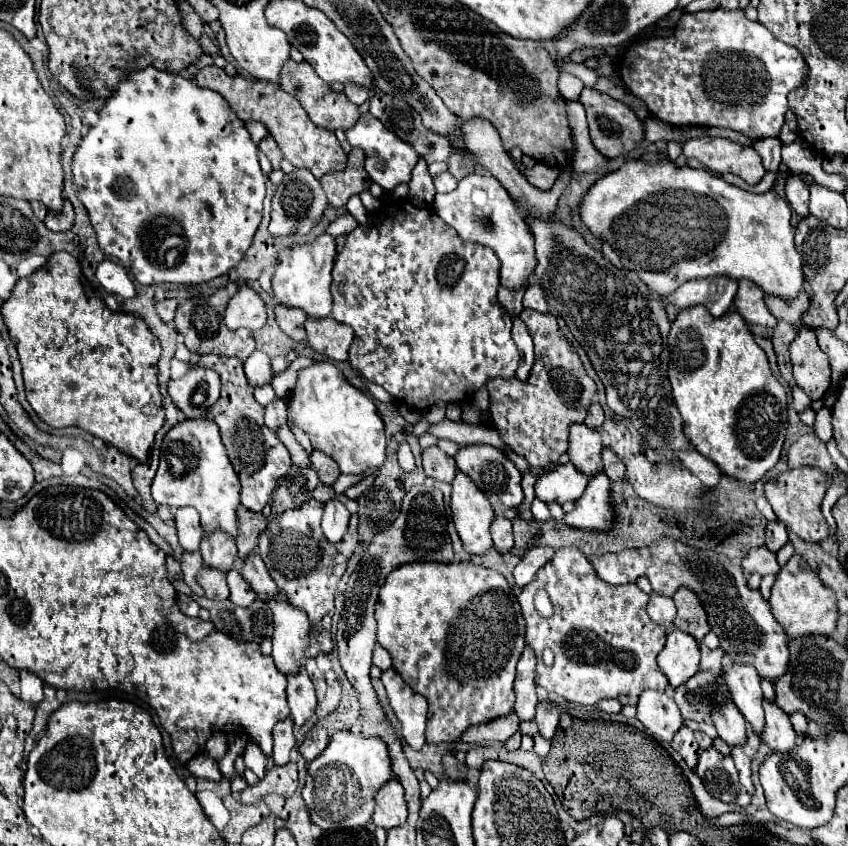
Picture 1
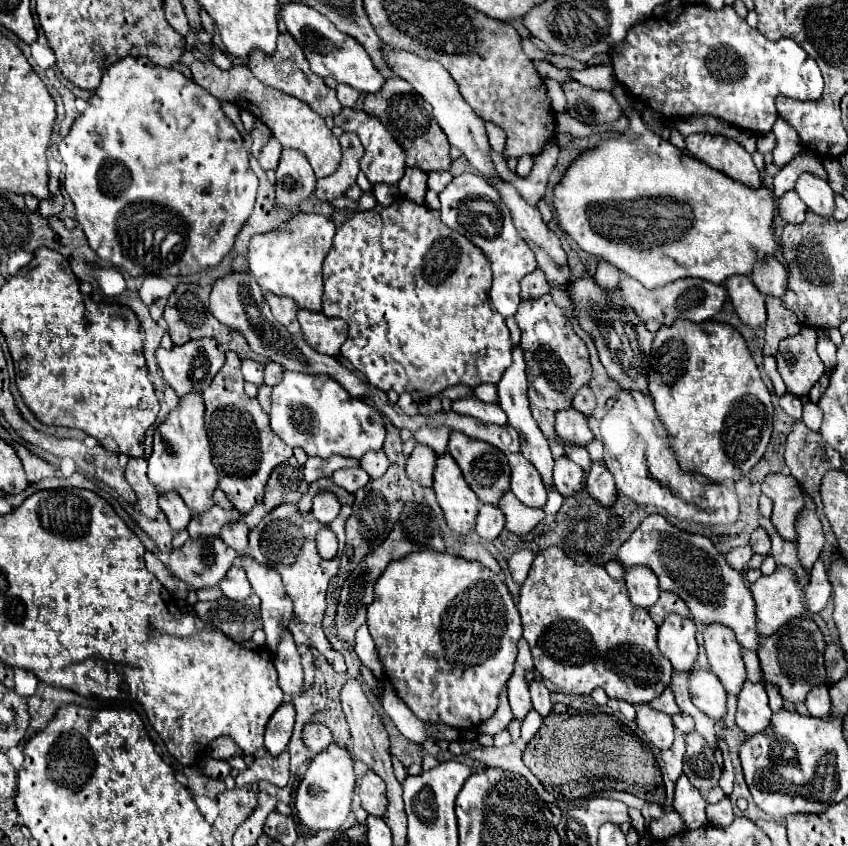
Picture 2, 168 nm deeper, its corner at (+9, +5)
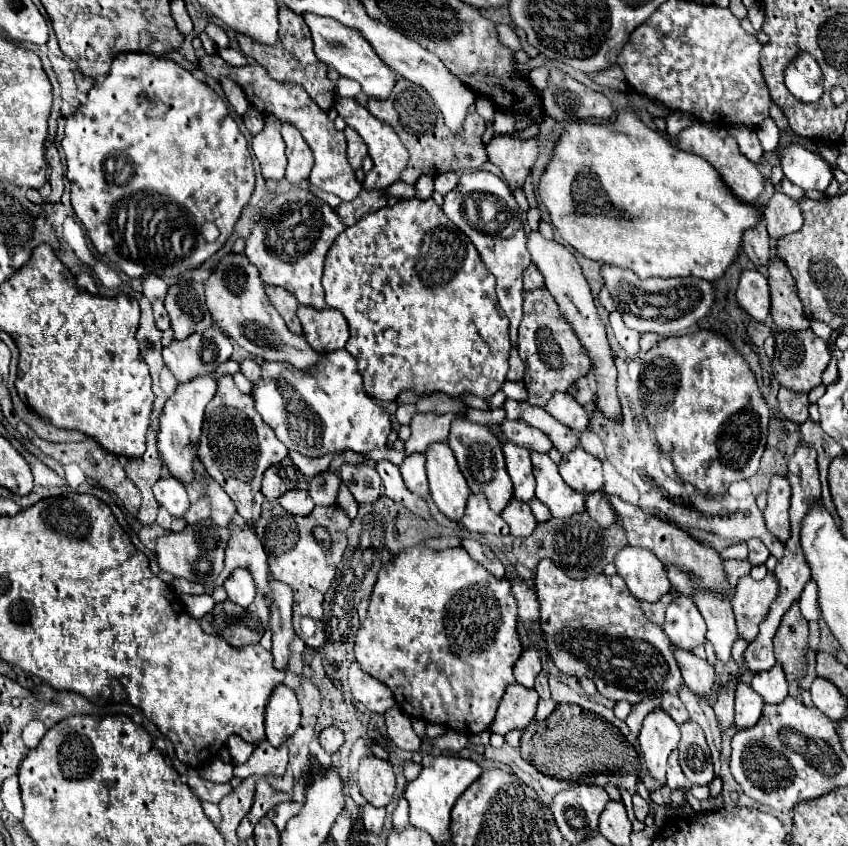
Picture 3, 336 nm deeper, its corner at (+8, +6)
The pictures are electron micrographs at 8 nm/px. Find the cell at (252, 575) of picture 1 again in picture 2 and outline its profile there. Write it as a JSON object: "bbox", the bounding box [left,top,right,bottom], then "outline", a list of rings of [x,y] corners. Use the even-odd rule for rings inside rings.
{"bbox":[220,520,250,558],"outline":[[[238,520],[232,526],[224,526],[224,530],[220,532],[220,538],[224,540],[226,546],[234,548],[242,558],[250,556],[250,550],[248,550],[248,528],[246,528],[244,520]]]}

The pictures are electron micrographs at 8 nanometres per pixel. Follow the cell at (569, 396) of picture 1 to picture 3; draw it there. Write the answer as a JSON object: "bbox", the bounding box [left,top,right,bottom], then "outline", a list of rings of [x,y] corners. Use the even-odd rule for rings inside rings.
{"bbox":[519,287,589,407],"outline":[[[545,287],[523,291],[523,321],[519,327],[519,357],[525,363],[525,385],[529,391],[529,403],[545,407],[551,393],[567,391],[577,377],[589,373],[589,357],[581,349],[577,335],[561,317],[557,303]]]}

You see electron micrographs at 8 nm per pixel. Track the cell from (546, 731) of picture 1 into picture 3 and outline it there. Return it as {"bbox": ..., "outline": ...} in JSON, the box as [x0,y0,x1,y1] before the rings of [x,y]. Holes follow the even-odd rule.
{"bbox":[535,671,551,699],"outline":[[[541,671],[539,675],[537,675],[537,679],[535,679],[535,691],[539,693],[539,697],[541,699],[549,699],[551,695],[549,695],[549,683],[547,683],[547,675]]]}

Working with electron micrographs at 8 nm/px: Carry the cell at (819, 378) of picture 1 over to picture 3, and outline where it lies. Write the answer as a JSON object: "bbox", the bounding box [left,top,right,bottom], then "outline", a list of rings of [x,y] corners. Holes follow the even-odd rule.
{"bbox":[771,329,831,393],"outline":[[[811,329],[805,331],[779,331],[775,333],[775,357],[771,361],[775,379],[795,391],[795,393],[809,393],[813,387],[821,385],[821,373],[831,361],[831,353],[827,349],[827,343],[817,337]]]}

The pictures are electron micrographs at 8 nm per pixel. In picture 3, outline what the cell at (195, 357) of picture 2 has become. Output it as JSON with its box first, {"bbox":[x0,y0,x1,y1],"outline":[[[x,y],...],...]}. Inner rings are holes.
{"bbox":[163,327,233,383],"outline":[[[209,327],[203,333],[193,333],[183,341],[173,341],[169,347],[163,347],[163,361],[171,369],[175,379],[179,383],[185,383],[185,381],[191,381],[193,377],[213,373],[223,361],[231,357],[231,353],[233,353],[233,345],[223,335],[223,331],[219,331],[217,327]]]}

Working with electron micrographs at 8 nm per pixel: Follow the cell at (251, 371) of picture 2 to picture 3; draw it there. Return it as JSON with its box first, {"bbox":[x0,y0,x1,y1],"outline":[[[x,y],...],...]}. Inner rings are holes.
{"bbox":[159,361,239,483],"outline":[[[225,361],[217,371],[213,371],[211,375],[203,375],[203,377],[195,377],[187,383],[177,385],[177,391],[173,393],[173,397],[169,397],[165,401],[163,413],[161,413],[161,429],[159,429],[159,453],[163,463],[169,467],[171,475],[177,477],[181,483],[191,483],[193,479],[193,471],[191,471],[191,463],[193,457],[197,453],[197,441],[201,435],[201,425],[203,425],[203,413],[205,413],[205,405],[213,399],[215,391],[217,391],[217,379],[223,375],[233,375],[239,371],[239,363],[235,361]]]}

